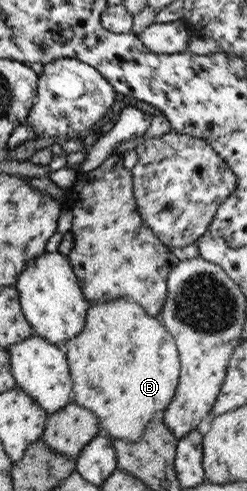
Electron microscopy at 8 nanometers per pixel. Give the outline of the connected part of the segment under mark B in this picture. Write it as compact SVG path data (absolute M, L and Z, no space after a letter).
M116 298L113 300L102 300L101 302L92 302L85 311L84 327L76 337L67 339L62 349L65 352L65 358L68 363L68 371L72 382L72 401L78 404L79 407L92 412L96 417L100 435L107 436L112 439L120 439L128 442L138 441L142 436L147 424L156 416L159 416L166 410L172 396L174 395L179 376L179 363L177 349L173 337L168 333L168 330L156 320L156 317L148 315L142 306L134 303L126 298Z

